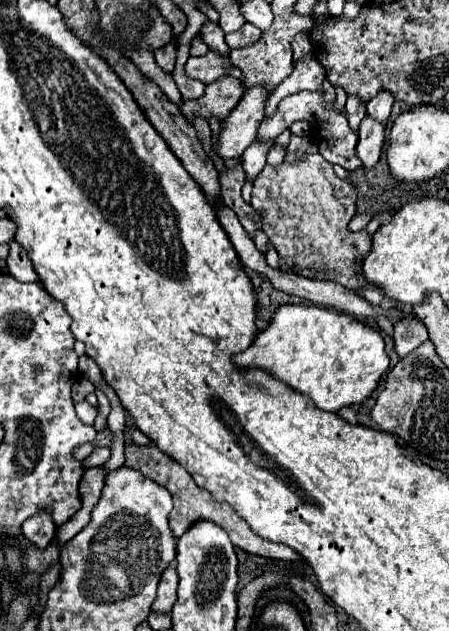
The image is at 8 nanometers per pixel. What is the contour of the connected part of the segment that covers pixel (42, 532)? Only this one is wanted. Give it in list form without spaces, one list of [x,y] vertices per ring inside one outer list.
[[[39,512],[31,518],[27,518],[21,526],[23,536],[39,550],[47,548],[51,544],[51,540],[55,538],[55,524],[51,524],[51,516],[45,512]]]

